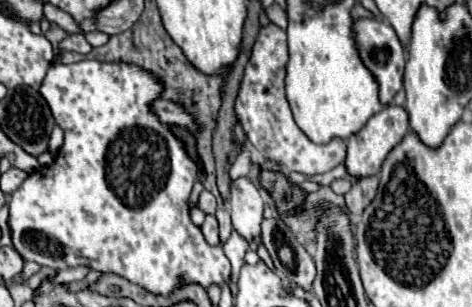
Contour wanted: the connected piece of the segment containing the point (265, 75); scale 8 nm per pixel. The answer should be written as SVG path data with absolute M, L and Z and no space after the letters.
M274 23L262 27L254 41L250 63L252 63L250 71L246 65L240 83L236 99L236 115L244 125L248 141L260 151L260 155L280 163L286 173L298 171L304 175L314 175L314 173L326 173L336 165L340 165L346 157L346 141L332 139L326 145L316 145L300 131L300 127L292 119L292 111L284 93L284 75L288 63L286 31L282 31Z

